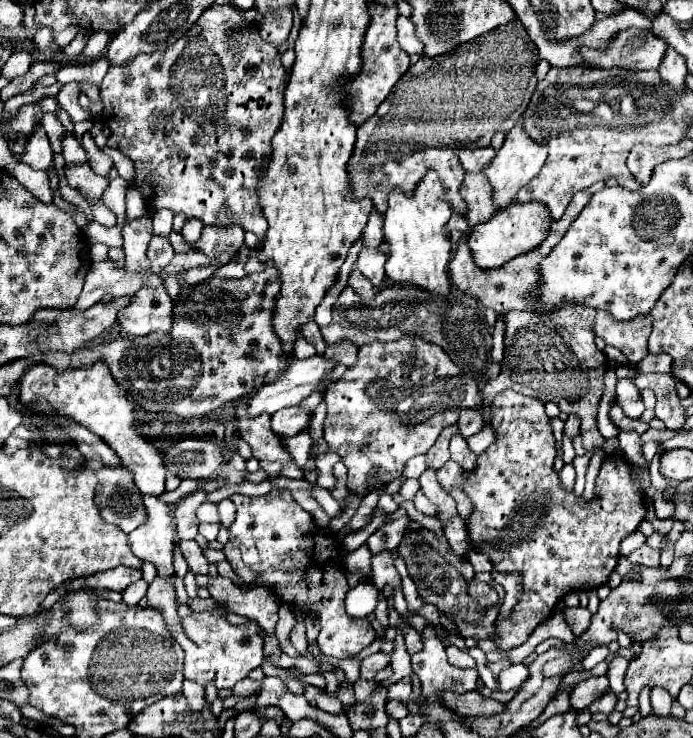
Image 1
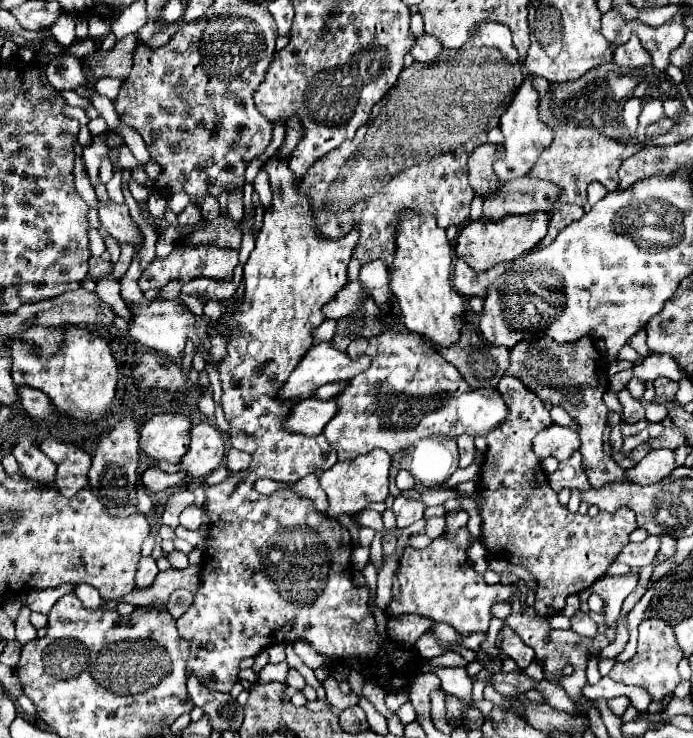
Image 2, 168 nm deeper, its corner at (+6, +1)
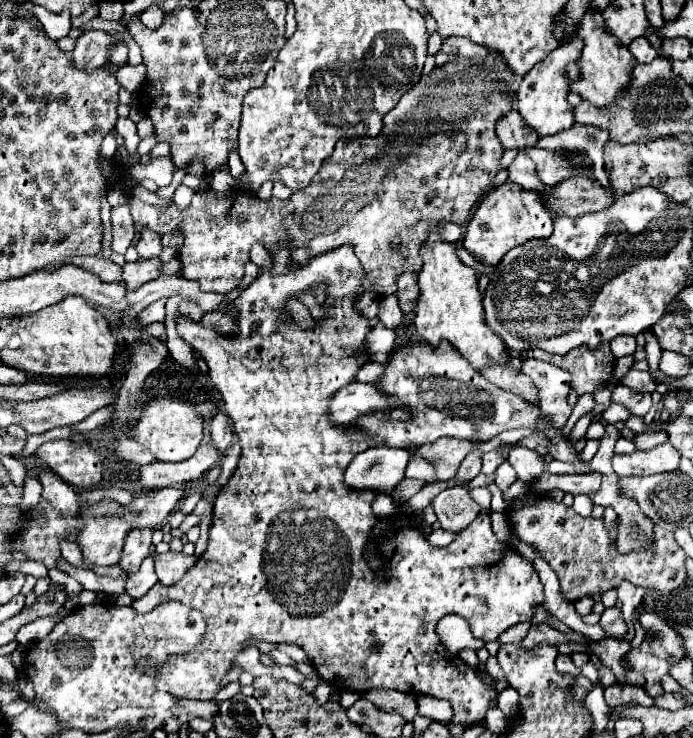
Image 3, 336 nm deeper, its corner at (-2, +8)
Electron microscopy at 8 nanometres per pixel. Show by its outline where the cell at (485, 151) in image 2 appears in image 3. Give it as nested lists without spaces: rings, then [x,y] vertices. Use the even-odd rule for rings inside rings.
[[[518,153],[518,157],[508,167],[508,181],[520,185],[522,189],[542,191],[546,185],[538,179],[532,159],[526,153]]]

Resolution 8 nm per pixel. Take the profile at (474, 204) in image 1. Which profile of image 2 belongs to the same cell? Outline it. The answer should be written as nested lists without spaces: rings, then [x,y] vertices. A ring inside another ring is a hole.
[[[530,176],[504,184],[498,194],[486,196],[482,218],[500,220],[504,214],[532,214],[550,212],[552,204],[560,196],[560,188],[548,180],[536,180]]]

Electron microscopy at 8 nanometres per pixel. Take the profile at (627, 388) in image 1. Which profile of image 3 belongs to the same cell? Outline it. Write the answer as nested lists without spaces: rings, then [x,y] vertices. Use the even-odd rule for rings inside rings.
[[[630,369],[628,375],[624,375],[620,383],[622,383],[622,385],[628,385],[628,387],[632,387],[632,389],[644,391],[644,393],[652,393],[652,391],[656,389],[656,383],[654,383],[654,379],[650,377],[648,371],[636,371],[636,369]]]

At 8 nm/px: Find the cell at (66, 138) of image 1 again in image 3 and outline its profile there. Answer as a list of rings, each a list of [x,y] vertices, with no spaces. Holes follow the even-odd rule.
[[[118,205],[112,207],[112,233],[114,233],[114,241],[112,241],[112,251],[124,255],[126,249],[130,247],[132,239],[134,239],[134,221],[130,215],[128,205]]]

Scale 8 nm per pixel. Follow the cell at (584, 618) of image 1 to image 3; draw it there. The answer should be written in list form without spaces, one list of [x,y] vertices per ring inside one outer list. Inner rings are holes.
[[[616,607],[604,609],[604,613],[600,615],[600,625],[608,633],[608,637],[614,637],[614,639],[620,639],[620,637],[624,637],[628,633],[628,627],[626,627],[626,623],[622,619],[622,613]]]

